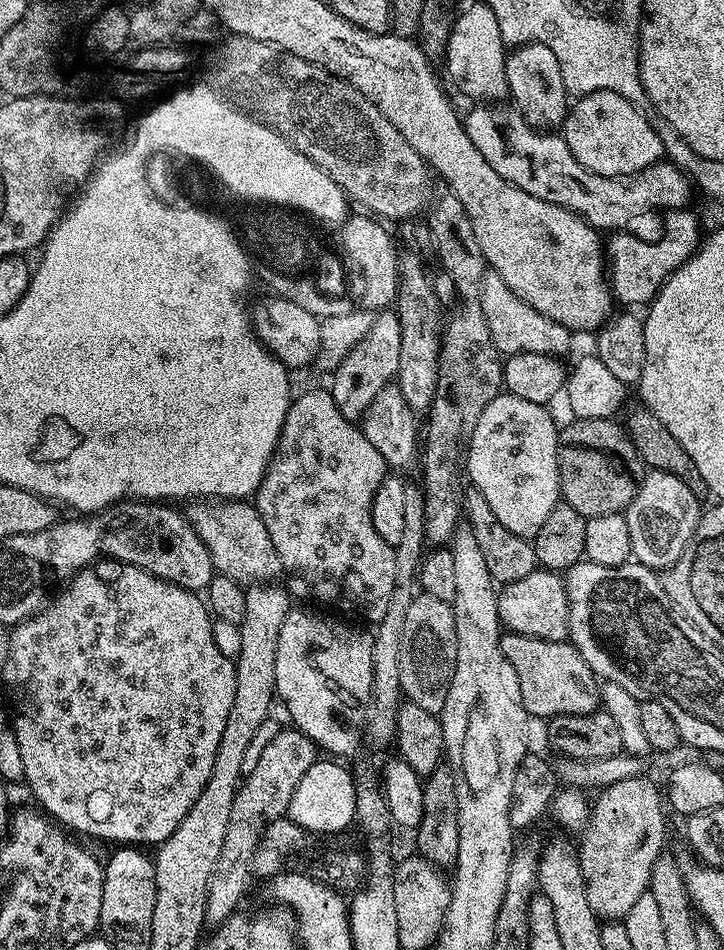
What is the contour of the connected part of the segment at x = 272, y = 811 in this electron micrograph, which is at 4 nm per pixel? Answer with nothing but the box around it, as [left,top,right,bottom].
[205,726,318,926]

